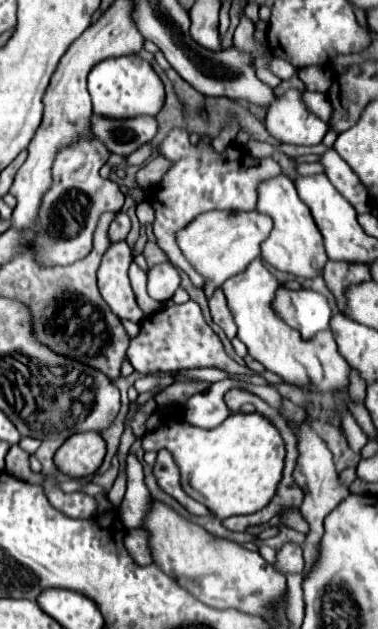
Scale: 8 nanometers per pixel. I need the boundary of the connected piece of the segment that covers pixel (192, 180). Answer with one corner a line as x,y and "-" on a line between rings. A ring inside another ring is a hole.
171,130
169,136
161,144
161,154
173,162
173,168
163,176
159,188
153,190
153,208
155,208
155,222
153,232
157,244
165,250
169,260
179,266
193,282
195,288
203,288
205,280
187,264
183,252
175,242
179,230
183,230
195,216
209,212
209,210
253,210
257,206
257,188
263,180
271,180
281,174
279,164
273,162
272,157
251,158
243,152
243,162
229,162
227,152
221,156
211,148
209,140
201,140
201,148
189,142
187,130

